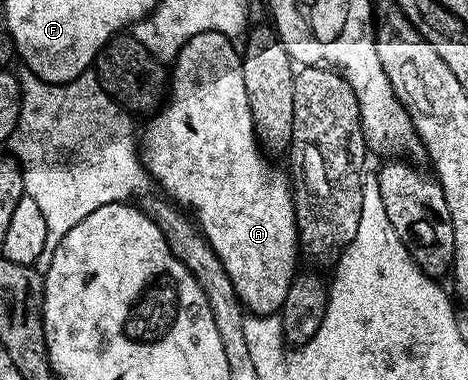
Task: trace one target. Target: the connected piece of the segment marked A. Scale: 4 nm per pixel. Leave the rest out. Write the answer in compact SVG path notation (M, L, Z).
M201 32L201 36L193 36L179 50L173 65L169 70L169 93L158 110L154 111L146 119L147 127L141 130L141 157L152 179L160 186L162 193L174 202L174 205L193 215L203 237L210 244L213 252L221 260L233 288L237 292L239 301L252 315L260 314L278 315L285 304L285 296L289 296L291 282L297 273L299 258L301 259L301 247L299 244L299 228L295 223L295 205L291 195L291 183L288 175L279 170L273 170L267 163L268 155L264 153L255 136L255 125L253 116L249 112L249 96L245 92L245 76L243 75L243 60L236 43L226 38L221 32Z

